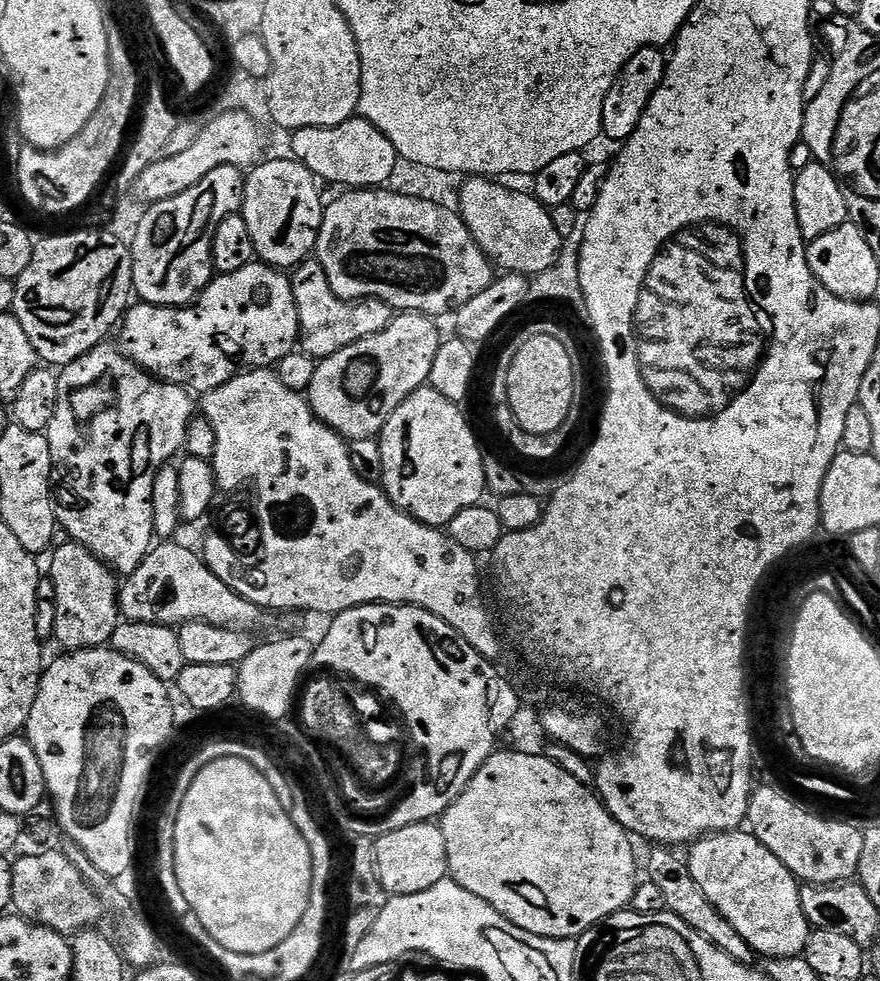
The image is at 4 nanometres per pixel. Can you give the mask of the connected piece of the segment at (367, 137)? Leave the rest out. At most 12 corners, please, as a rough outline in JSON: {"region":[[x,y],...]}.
{"region":[[363,118],[291,133],[317,181],[387,185],[398,157]]}

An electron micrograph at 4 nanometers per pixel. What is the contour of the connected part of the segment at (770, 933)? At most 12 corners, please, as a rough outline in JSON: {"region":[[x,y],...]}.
{"region":[[747,830],[687,852],[702,894],[756,953],[803,953],[801,885]]}

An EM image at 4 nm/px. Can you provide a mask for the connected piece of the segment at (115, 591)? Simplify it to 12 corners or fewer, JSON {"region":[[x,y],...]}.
{"region":[[86,546],[51,553],[52,635],[103,648],[122,623],[117,573]]}

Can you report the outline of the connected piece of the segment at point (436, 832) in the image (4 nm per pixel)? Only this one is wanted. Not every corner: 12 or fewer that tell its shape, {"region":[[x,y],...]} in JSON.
{"region":[[436,822],[375,837],[389,897],[430,890],[449,875]]}

